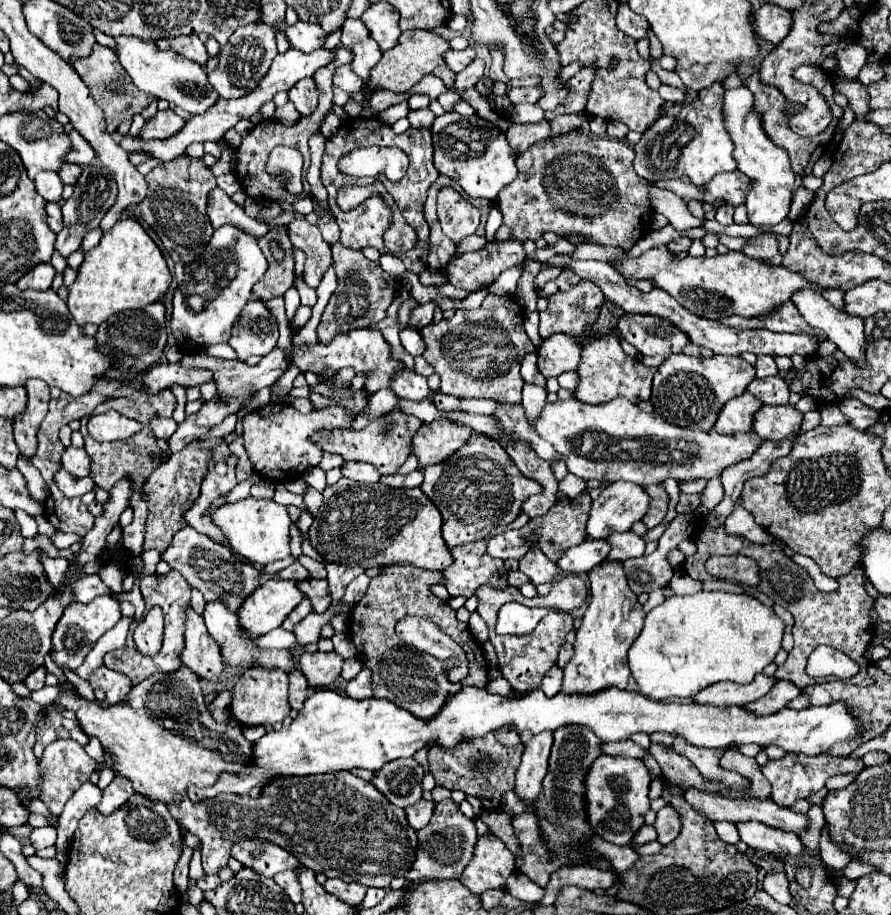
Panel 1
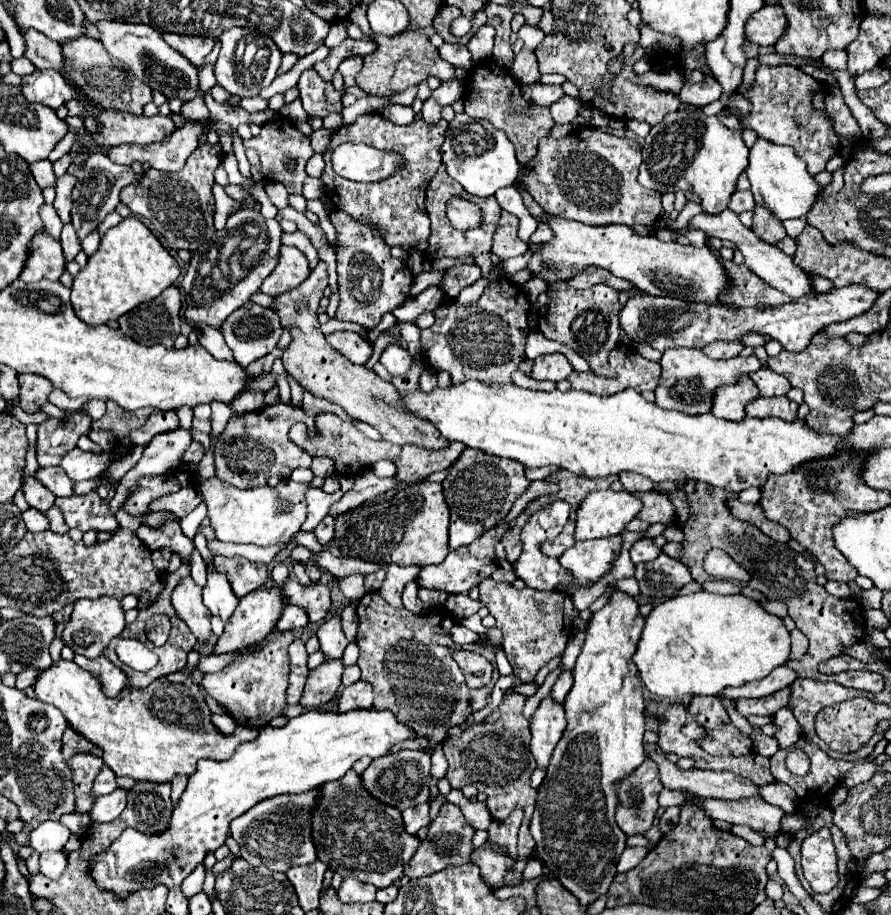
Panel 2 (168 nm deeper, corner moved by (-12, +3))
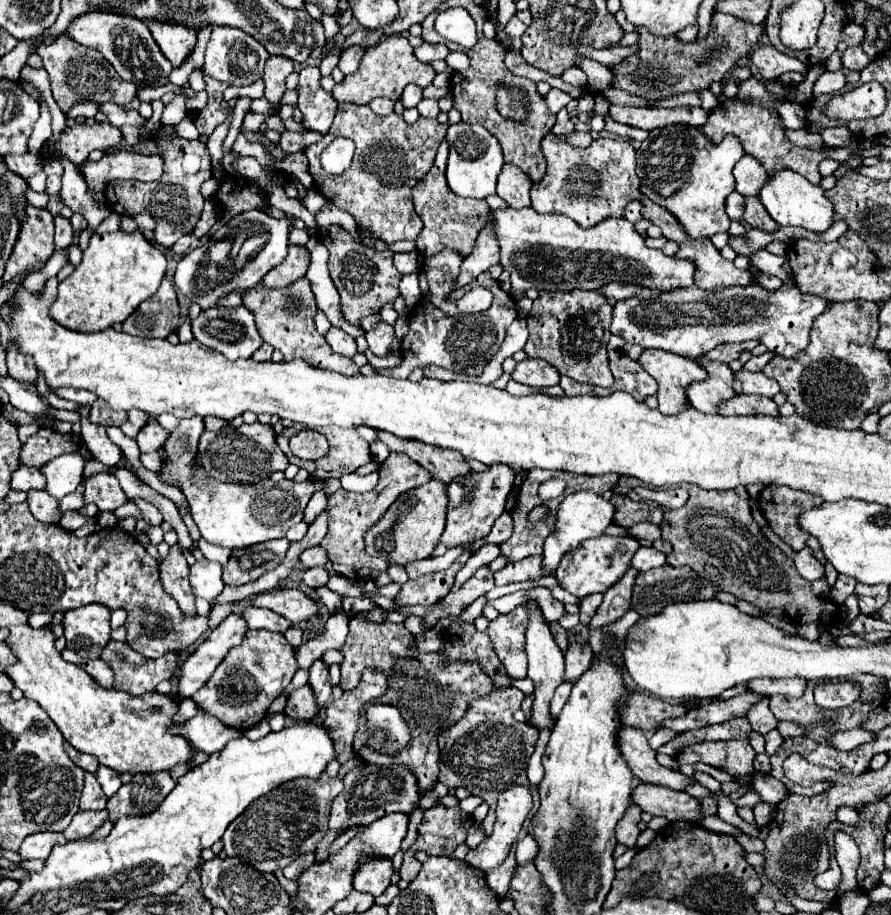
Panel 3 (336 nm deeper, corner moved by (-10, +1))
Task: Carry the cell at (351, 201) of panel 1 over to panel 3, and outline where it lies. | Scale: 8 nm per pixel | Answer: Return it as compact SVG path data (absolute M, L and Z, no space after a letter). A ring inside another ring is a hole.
M326 226L320 228L320 238L330 252L328 270L338 288L342 314L348 322L358 324L362 316L378 314L386 302L394 302L398 298L398 282L402 274L392 264L392 252L376 252L362 242L354 240L342 226Z

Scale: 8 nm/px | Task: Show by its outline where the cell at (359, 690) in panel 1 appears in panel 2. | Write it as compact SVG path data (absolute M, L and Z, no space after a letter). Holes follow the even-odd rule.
M358 680L340 692L340 708L338 710L348 712L350 708L370 708L372 702L374 702L372 686L364 680Z

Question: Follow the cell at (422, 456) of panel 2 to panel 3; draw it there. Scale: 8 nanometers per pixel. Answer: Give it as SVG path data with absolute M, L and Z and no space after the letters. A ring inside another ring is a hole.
M390 452L388 460L384 464L380 464L378 476L380 476L380 480L378 480L376 488L370 490L370 492L354 494L354 492L338 490L338 492L328 496L328 504L326 504L326 512L330 516L328 534L324 536L320 546L328 552L328 558L332 562L332 570L336 574L344 576L344 578L350 578L350 580L362 580L362 578L368 578L372 572L386 572L388 570L388 566L390 566L388 560L372 558L372 556L366 554L366 550L364 550L364 534L368 532L368 528L372 524L376 524L384 516L384 512L390 508L390 504L400 494L430 482L428 472L420 464L412 462L404 454L396 454L396 452Z

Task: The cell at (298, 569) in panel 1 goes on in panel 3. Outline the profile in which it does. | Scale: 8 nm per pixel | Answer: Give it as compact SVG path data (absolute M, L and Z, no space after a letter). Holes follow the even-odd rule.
M318 566L318 568L310 568L304 572L304 584L308 588L320 588L320 586L326 586L328 584L328 570L324 566Z

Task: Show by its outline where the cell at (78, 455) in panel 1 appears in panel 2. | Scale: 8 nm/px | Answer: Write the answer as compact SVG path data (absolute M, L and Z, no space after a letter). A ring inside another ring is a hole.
M80 448L70 450L64 458L60 468L68 472L72 480L90 480L100 474L104 474L110 466L108 454L96 454L96 452L84 452Z

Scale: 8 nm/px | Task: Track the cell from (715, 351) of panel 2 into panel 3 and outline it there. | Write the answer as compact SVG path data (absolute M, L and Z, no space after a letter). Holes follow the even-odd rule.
M748 340L748 342L734 342L734 344L720 344L720 346L716 346L716 350L710 350L708 354L706 354L706 358L708 360L720 360L720 362L724 362L724 364L728 364L728 362L732 362L732 360L736 360L744 350L752 350L752 348L756 348L758 346L758 342L756 340Z

